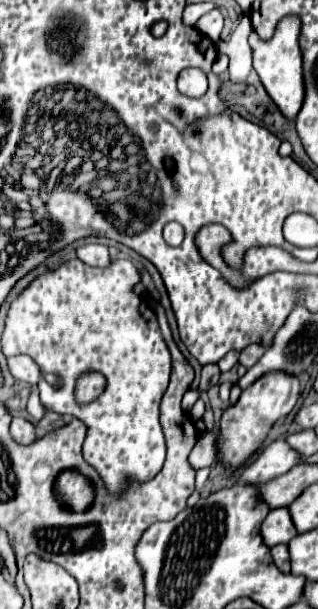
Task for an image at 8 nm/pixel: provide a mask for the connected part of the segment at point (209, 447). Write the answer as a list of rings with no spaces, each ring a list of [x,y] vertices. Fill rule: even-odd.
[[[206,431],[204,435],[198,437],[194,449],[192,449],[190,455],[188,455],[188,461],[190,461],[190,465],[192,465],[194,469],[210,467],[210,465],[214,463],[214,459],[216,459],[214,441],[216,441],[216,437],[214,437],[210,431]]]

